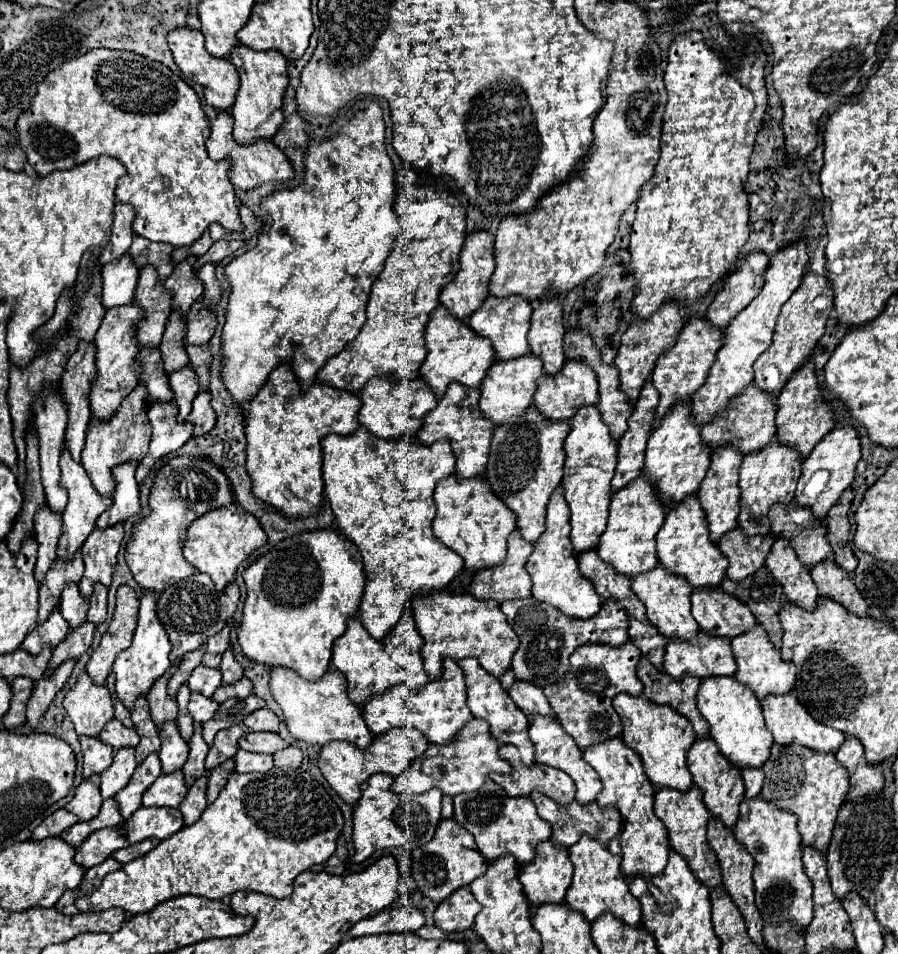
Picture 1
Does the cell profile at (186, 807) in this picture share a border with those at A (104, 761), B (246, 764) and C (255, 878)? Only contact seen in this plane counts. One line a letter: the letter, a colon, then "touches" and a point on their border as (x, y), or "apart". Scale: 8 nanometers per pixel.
A: apart
B: apart
C: touches (199, 817)

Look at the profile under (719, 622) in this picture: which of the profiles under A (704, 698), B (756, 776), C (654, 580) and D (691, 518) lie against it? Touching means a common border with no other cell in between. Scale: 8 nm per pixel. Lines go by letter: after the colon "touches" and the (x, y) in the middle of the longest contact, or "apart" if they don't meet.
A: apart
B: apart
C: touches (692, 613)
D: touches (706, 589)

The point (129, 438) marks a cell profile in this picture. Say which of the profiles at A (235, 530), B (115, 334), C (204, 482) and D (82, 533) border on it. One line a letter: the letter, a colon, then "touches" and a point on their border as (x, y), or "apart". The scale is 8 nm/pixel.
A: apart
B: touches (119, 407)
C: apart
D: touches (92, 483)

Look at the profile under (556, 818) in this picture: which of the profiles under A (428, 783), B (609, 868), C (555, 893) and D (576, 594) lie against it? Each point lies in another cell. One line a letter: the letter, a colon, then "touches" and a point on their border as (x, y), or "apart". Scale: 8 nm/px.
A: apart
B: touches (589, 837)
C: touches (557, 845)
D: apart

